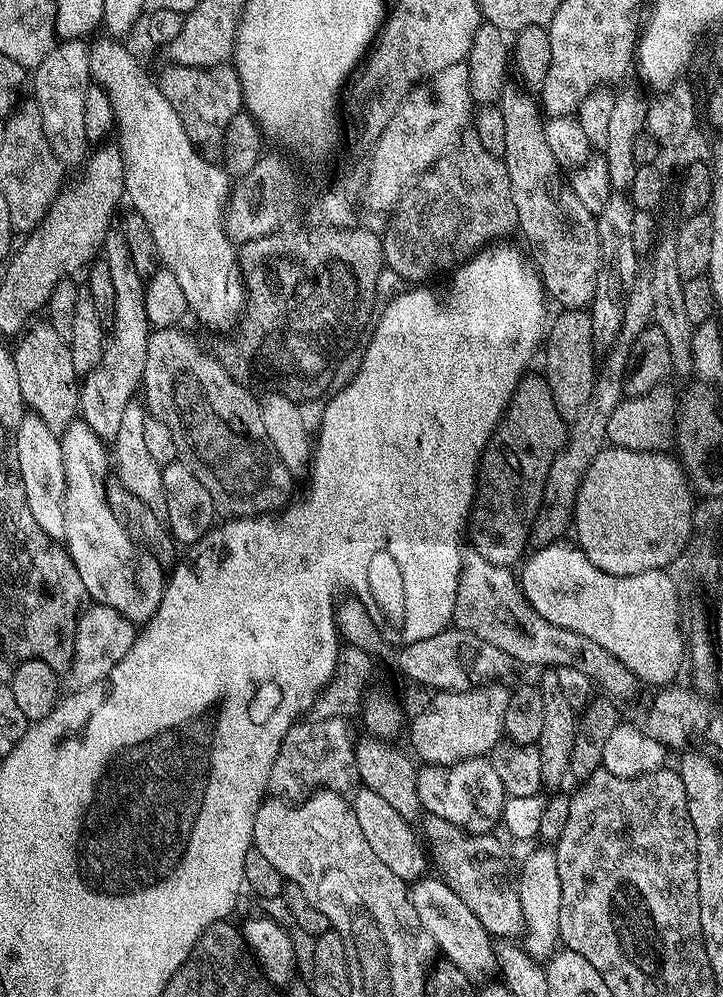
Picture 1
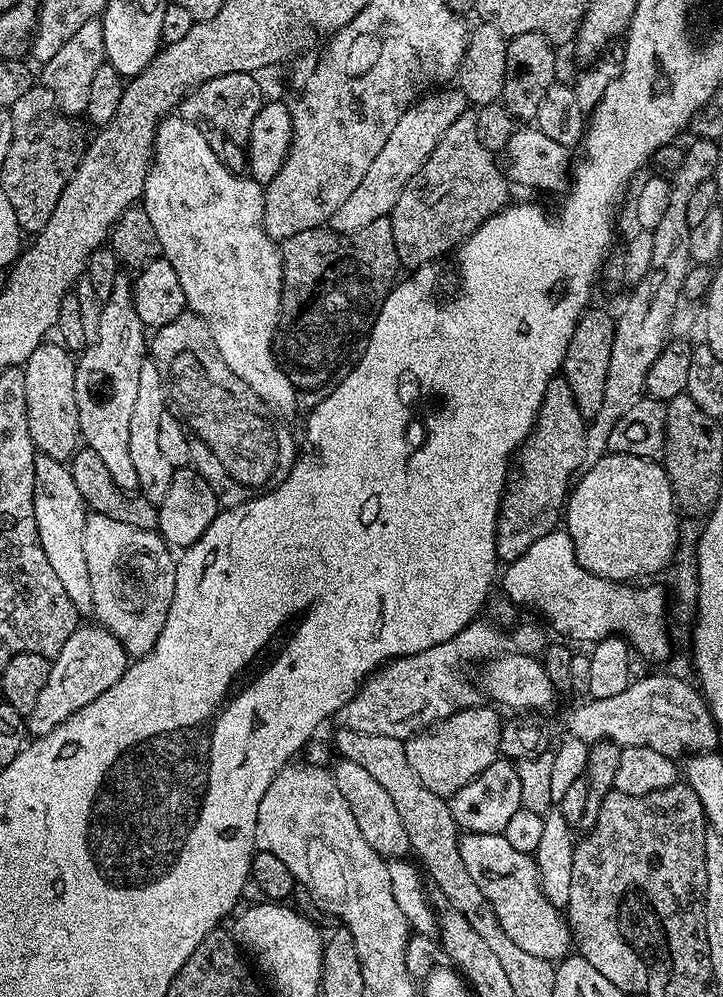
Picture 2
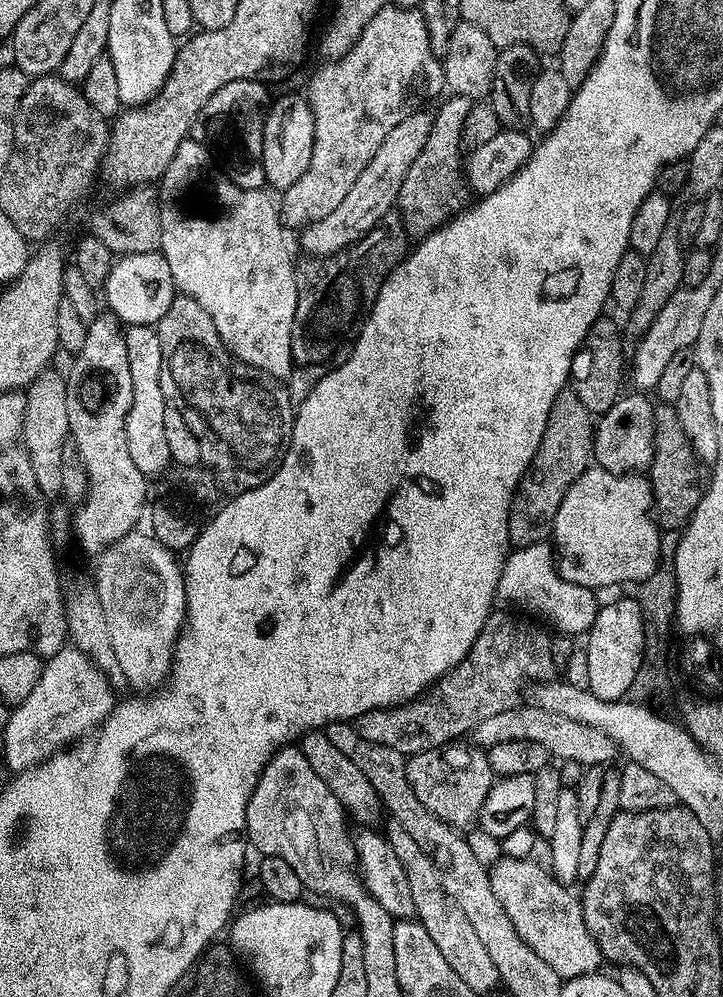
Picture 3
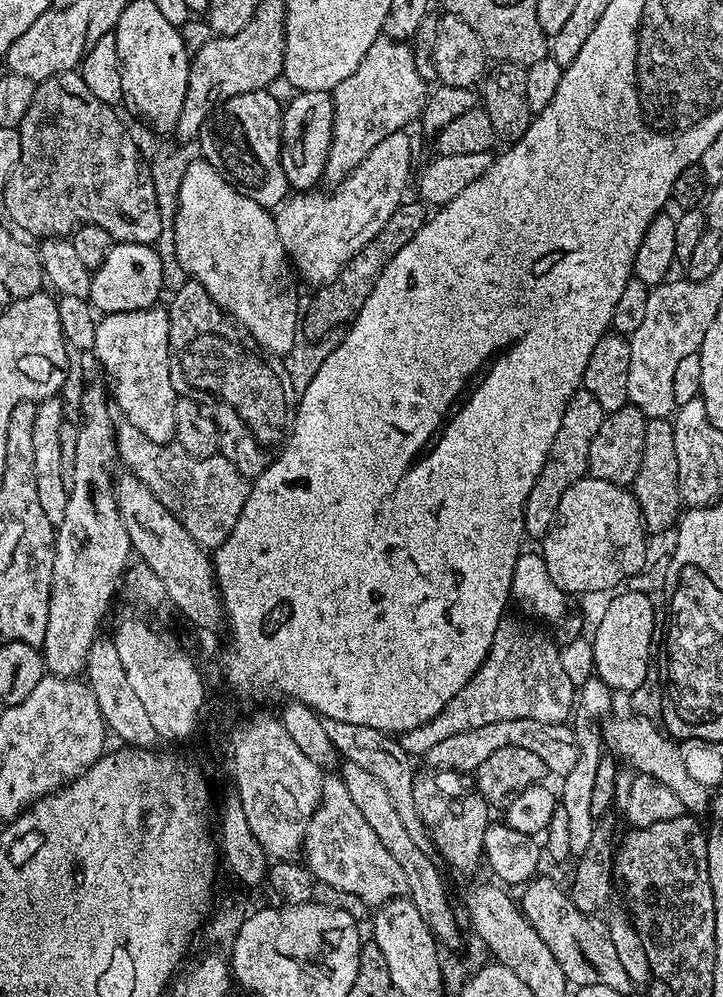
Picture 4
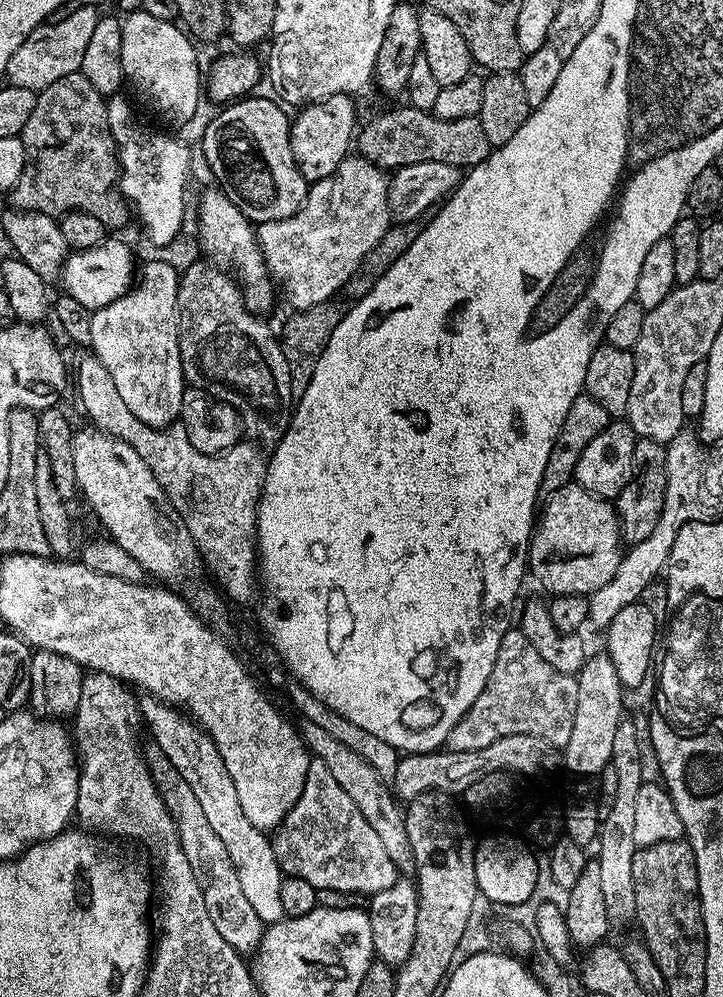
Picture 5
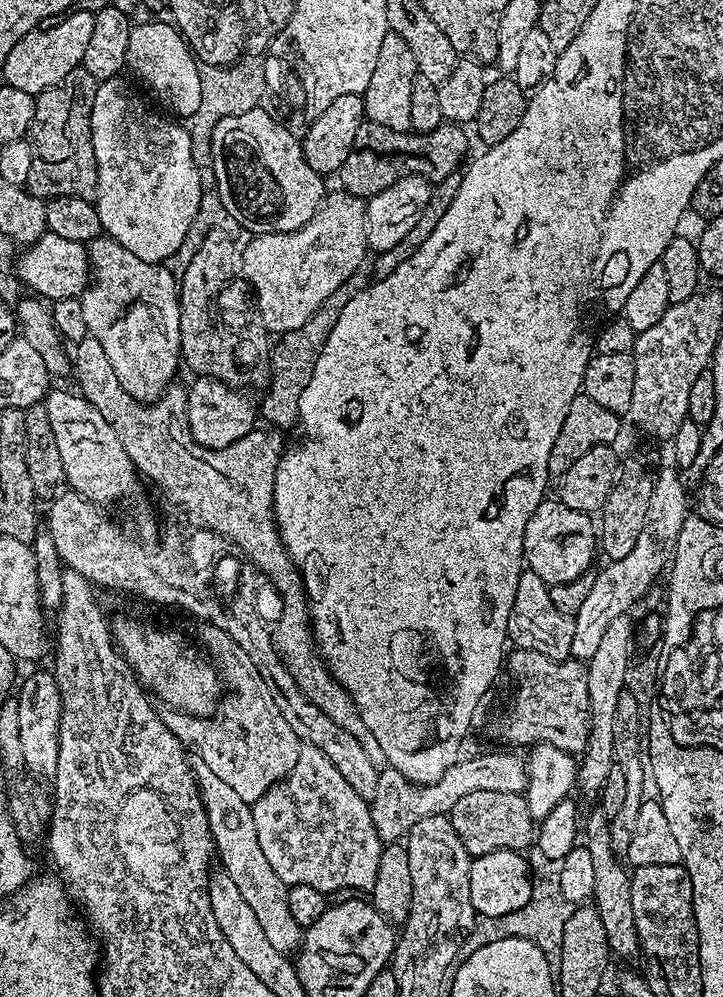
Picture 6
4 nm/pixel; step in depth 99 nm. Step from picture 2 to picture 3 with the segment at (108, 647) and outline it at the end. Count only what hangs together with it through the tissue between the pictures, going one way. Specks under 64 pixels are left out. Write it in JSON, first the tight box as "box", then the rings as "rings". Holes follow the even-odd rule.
{"box":[2,646,114,773],"rings":[[[65,646],[58,654],[47,657],[38,683],[35,684],[34,690],[30,690],[30,698],[15,705],[6,722],[6,734],[2,737],[2,744],[9,773],[25,772],[27,768],[49,760],[55,752],[69,747],[73,742],[87,737],[89,733],[99,728],[114,707],[112,692],[108,687],[110,687],[108,677],[94,666],[90,658],[86,658],[86,654],[82,654],[74,646]]]}

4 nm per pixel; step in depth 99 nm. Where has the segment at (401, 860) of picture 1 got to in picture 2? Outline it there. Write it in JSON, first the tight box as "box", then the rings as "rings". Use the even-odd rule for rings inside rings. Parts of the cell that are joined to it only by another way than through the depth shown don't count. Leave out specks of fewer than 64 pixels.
{"box":[331,759,410,861],"rings":[[[337,759],[336,768],[331,769],[334,782],[338,782],[338,790],[342,798],[346,798],[346,806],[350,806],[350,814],[354,814],[354,822],[358,822],[358,830],[362,830],[362,838],[370,842],[370,846],[385,861],[403,860],[410,852],[410,838],[406,834],[406,826],[402,826],[402,818],[398,818],[398,810],[386,789],[358,762]]]}

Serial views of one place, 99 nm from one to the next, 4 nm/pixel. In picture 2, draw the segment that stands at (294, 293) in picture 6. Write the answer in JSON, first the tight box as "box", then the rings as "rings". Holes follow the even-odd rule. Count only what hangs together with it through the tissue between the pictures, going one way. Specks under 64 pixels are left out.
{"box":[331,86,468,234],"rings":[[[452,86],[433,90],[410,105],[402,114],[402,118],[398,118],[398,126],[394,126],[390,138],[386,138],[386,146],[378,150],[378,158],[370,162],[366,178],[358,182],[354,194],[350,194],[350,198],[346,198],[346,202],[342,202],[342,206],[338,206],[338,210],[332,215],[331,231],[341,234],[360,232],[378,218],[388,216],[394,202],[398,202],[398,194],[402,194],[406,182],[410,182],[410,178],[418,174],[442,134],[450,130],[450,122],[454,122],[468,107],[468,99],[464,93]]]}

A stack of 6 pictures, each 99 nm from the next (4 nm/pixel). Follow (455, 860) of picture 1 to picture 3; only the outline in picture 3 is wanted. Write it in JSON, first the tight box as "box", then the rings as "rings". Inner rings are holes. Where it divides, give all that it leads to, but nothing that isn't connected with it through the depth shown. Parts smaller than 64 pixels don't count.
{"box":[490,856,602,981],"rings":[[[504,856],[496,865],[491,865],[490,886],[498,902],[502,902],[502,910],[506,910],[522,940],[542,962],[547,962],[557,972],[561,981],[597,971],[602,957],[590,930],[586,930],[579,895],[575,891],[572,893],[569,885],[560,883],[543,863],[535,864],[534,861]]]}

